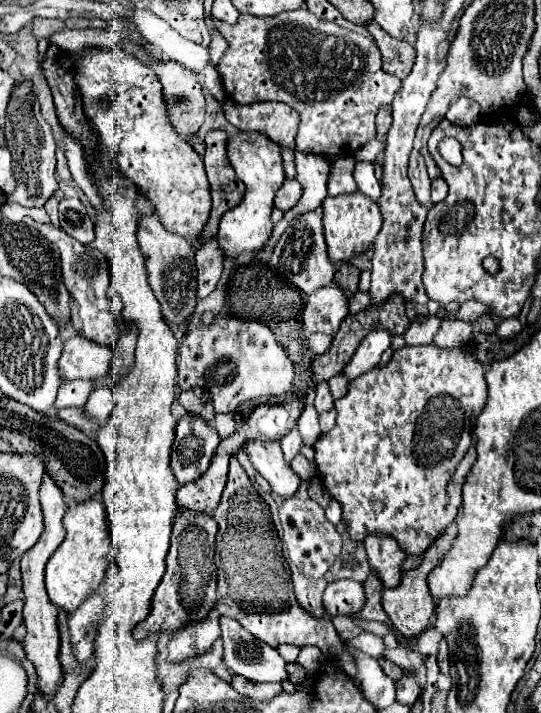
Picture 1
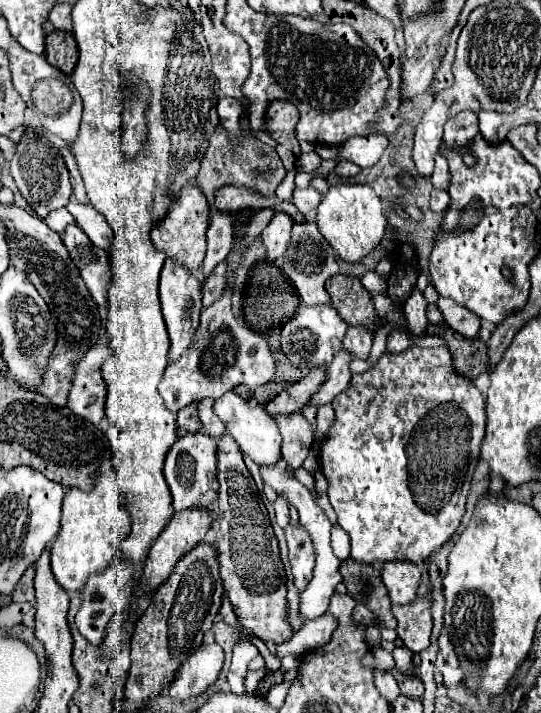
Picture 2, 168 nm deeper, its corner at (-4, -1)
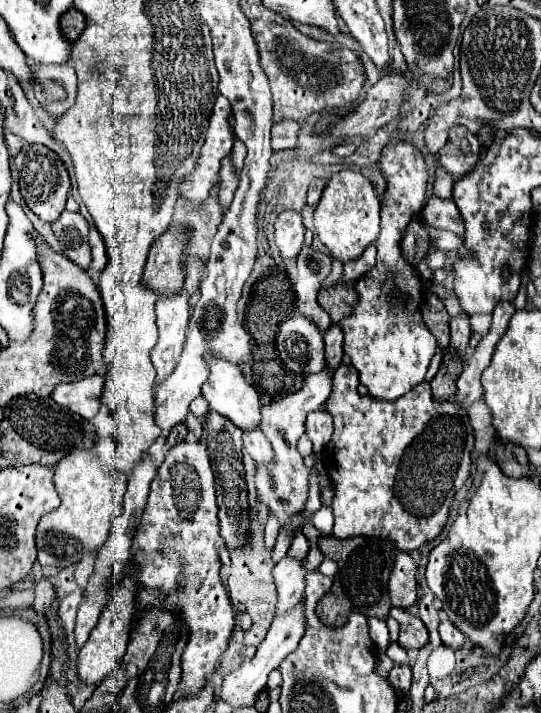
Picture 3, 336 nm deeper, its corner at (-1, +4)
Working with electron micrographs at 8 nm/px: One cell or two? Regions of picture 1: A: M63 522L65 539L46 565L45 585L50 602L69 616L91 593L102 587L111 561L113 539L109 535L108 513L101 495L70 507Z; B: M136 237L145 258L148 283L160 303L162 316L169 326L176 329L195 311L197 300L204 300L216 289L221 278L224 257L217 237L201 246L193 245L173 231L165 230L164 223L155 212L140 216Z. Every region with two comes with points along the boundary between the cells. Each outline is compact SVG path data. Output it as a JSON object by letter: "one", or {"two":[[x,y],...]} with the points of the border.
{"A":"one","B":{"two":[[196,245],[193,261],[196,268],[195,295],[197,299]]}}

